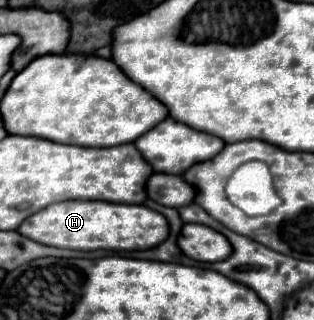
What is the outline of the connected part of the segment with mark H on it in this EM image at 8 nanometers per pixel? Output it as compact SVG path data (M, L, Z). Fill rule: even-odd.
M63 201L53 203L39 213L31 215L19 227L21 235L27 235L33 241L41 241L51 247L75 249L75 251L137 251L151 249L163 243L169 235L167 219L143 205L123 205L109 201Z

